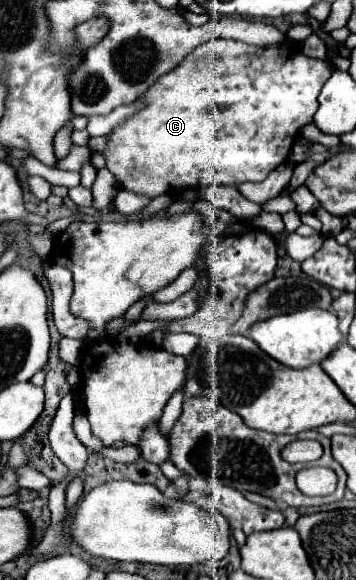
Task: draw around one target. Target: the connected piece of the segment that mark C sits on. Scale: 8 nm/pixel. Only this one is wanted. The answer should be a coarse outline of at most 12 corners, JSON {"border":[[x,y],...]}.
{"border":[[208,40],[106,136],[148,198],[262,182],[328,62]]}

